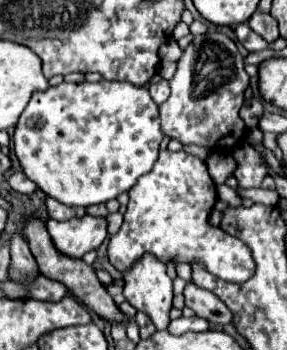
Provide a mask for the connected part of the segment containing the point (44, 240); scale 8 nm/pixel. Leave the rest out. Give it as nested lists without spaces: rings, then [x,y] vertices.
[[[33,216],[27,218],[27,220],[23,222],[23,234],[25,234],[25,238],[27,238],[29,246],[31,246],[33,258],[35,258],[35,262],[37,262],[37,266],[39,266],[39,272],[41,272],[43,276],[65,284],[65,286],[69,288],[69,292],[71,292],[81,304],[85,304],[87,308],[95,310],[101,318],[105,318],[105,320],[109,320],[109,322],[117,322],[117,320],[127,322],[127,316],[115,306],[115,302],[113,302],[111,296],[107,294],[105,286],[103,286],[103,284],[99,282],[99,278],[95,276],[93,266],[87,266],[83,260],[77,260],[77,258],[71,258],[71,256],[61,254],[61,252],[55,248],[55,244],[51,242],[51,236],[49,236],[49,232],[47,232],[47,228],[45,228],[45,222],[43,222],[41,218],[33,218]]]

